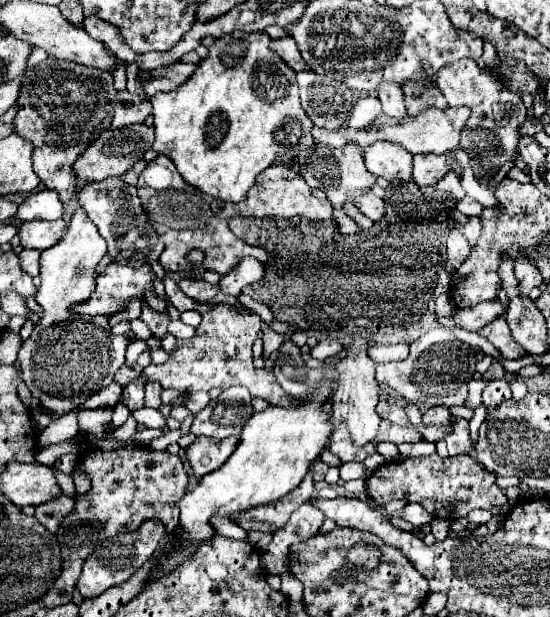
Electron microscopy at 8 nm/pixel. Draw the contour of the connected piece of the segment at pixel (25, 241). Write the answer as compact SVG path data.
M56 219L56 221L26 221L22 225L22 229L18 231L22 247L24 249L38 249L44 251L52 245L56 245L56 241L60 241L60 237L64 235L66 223L64 219Z

